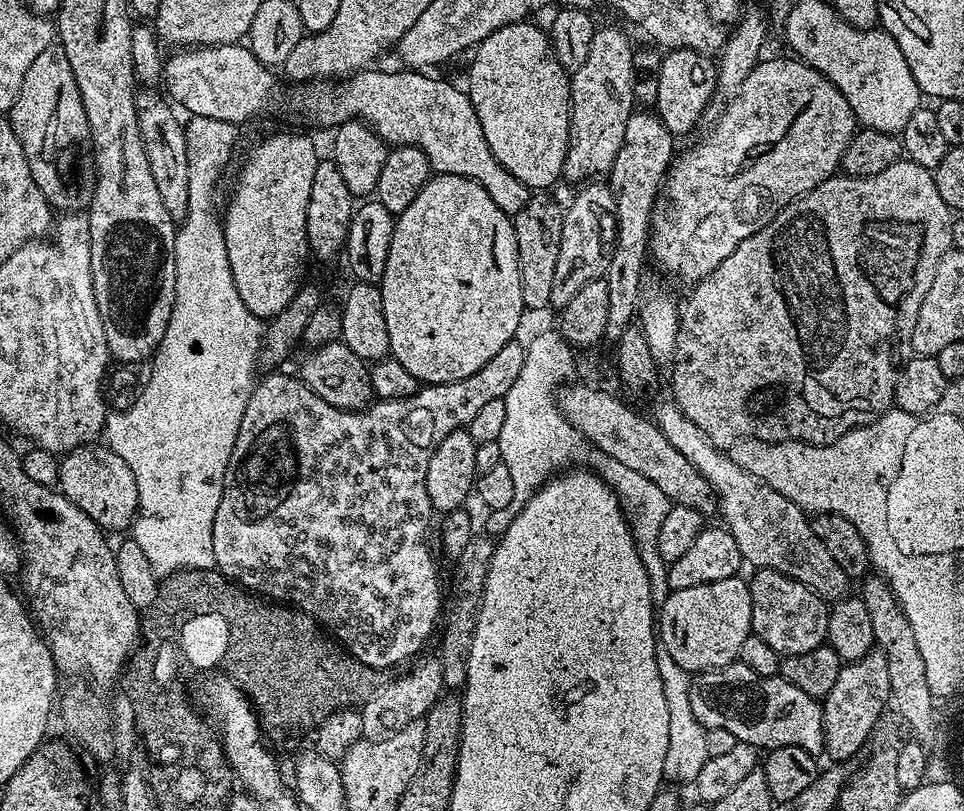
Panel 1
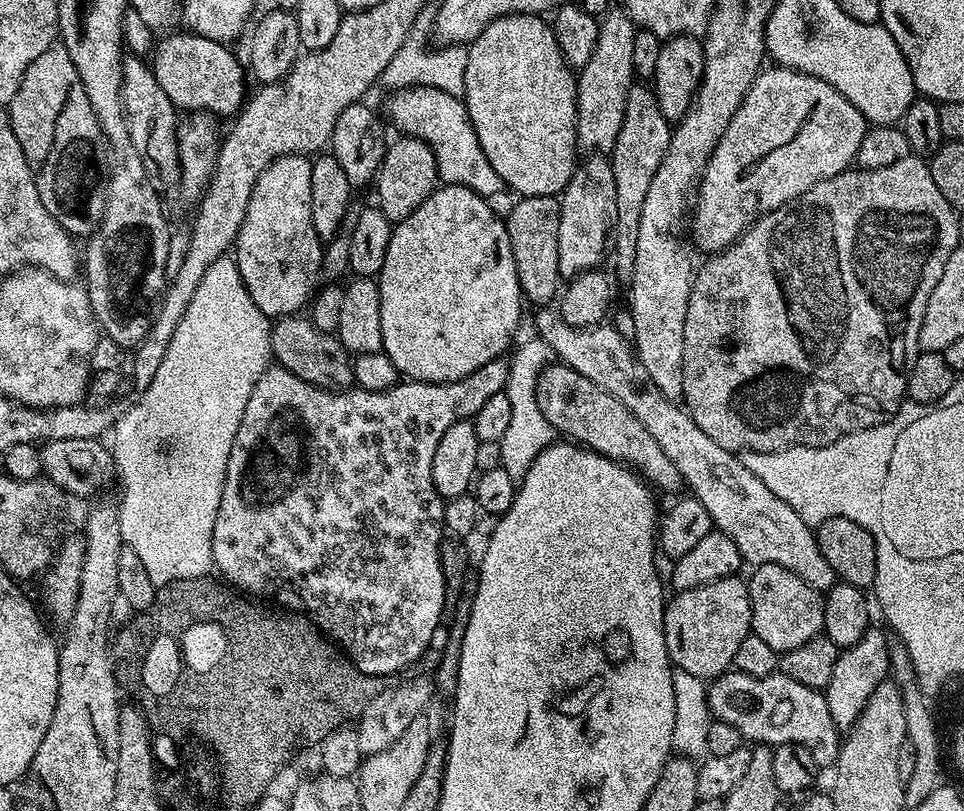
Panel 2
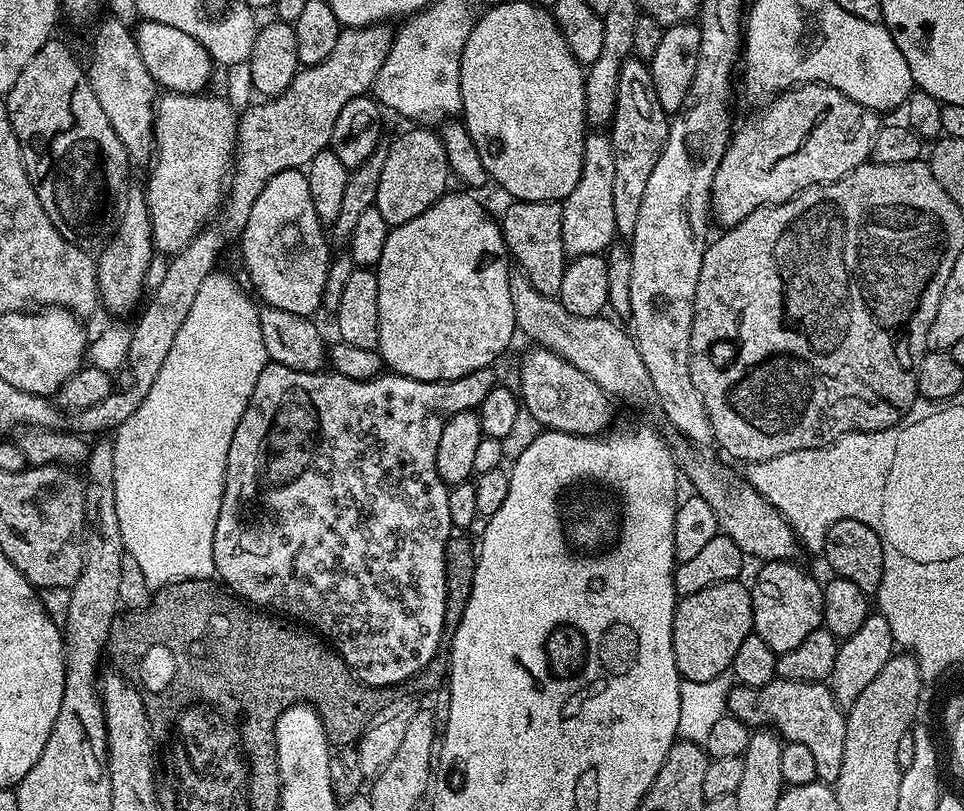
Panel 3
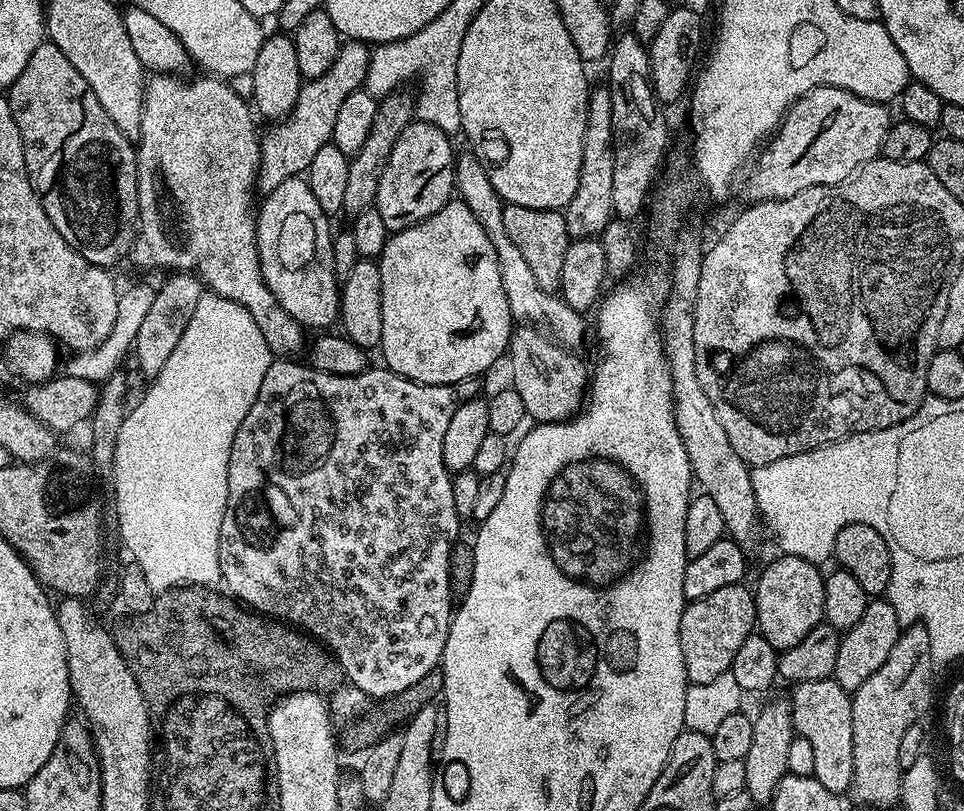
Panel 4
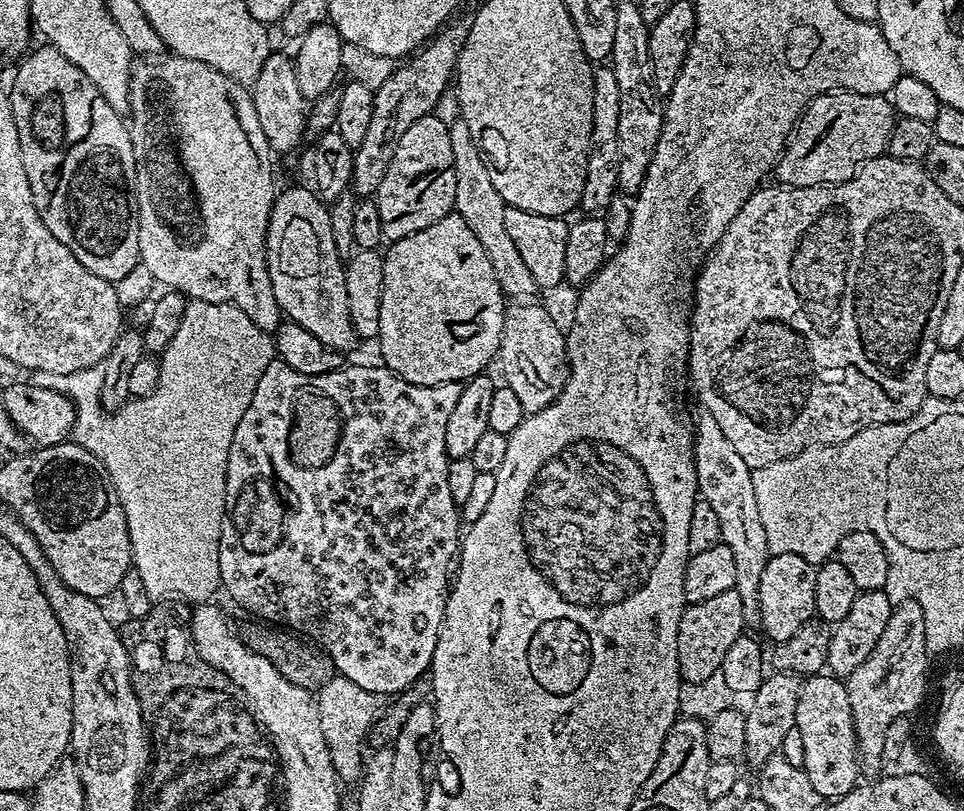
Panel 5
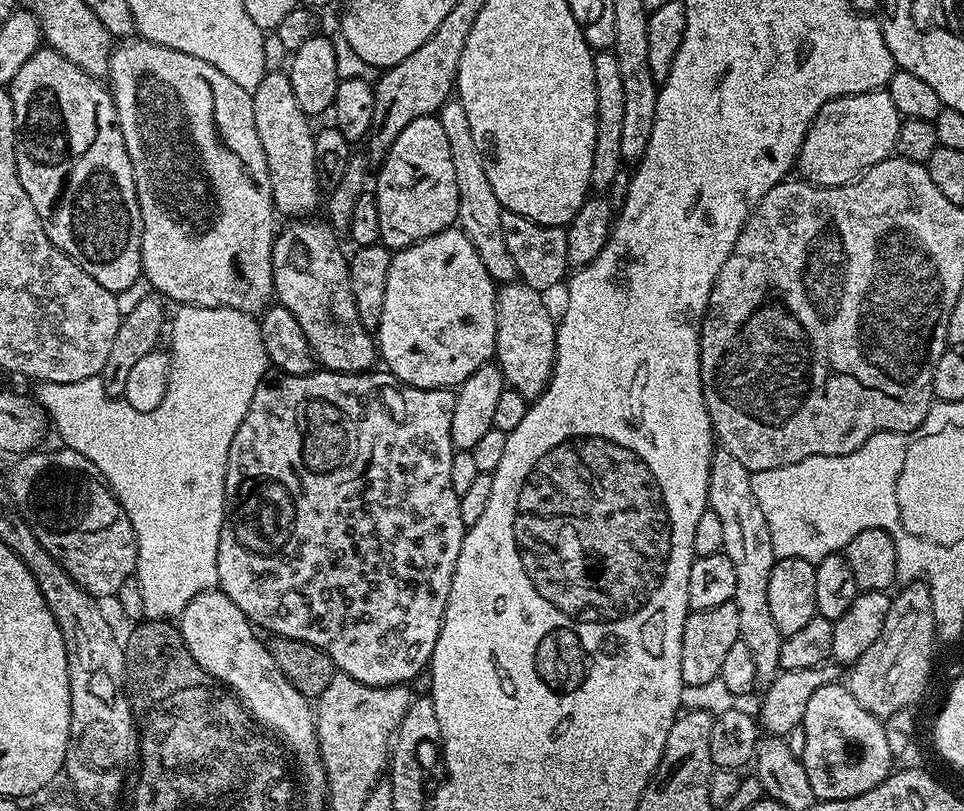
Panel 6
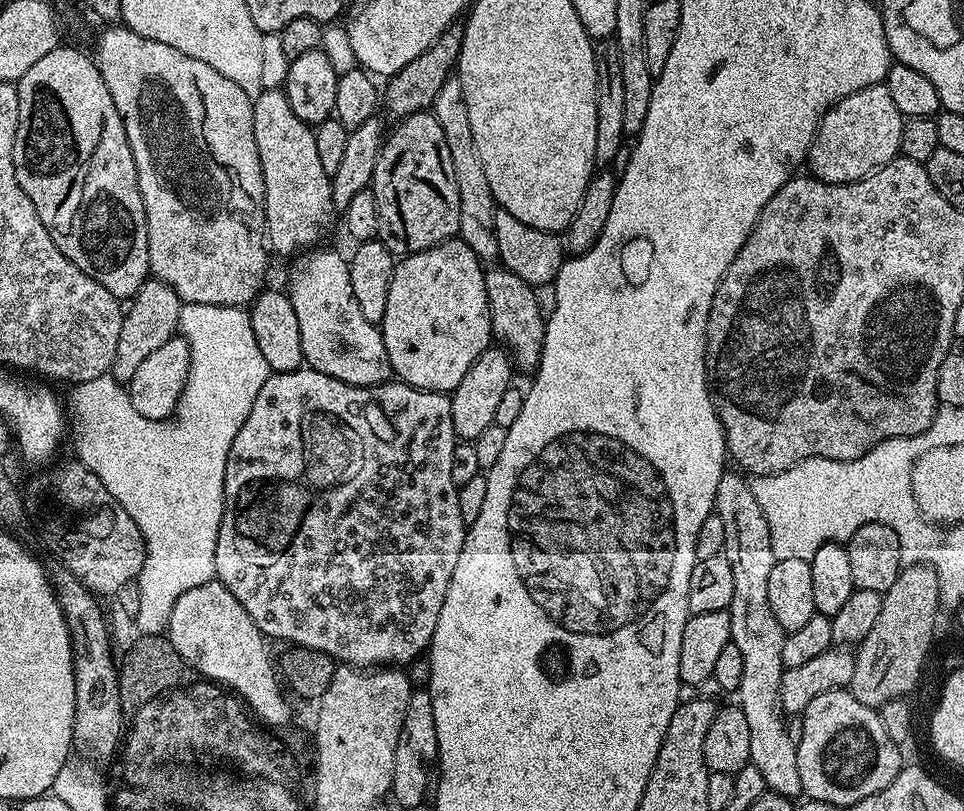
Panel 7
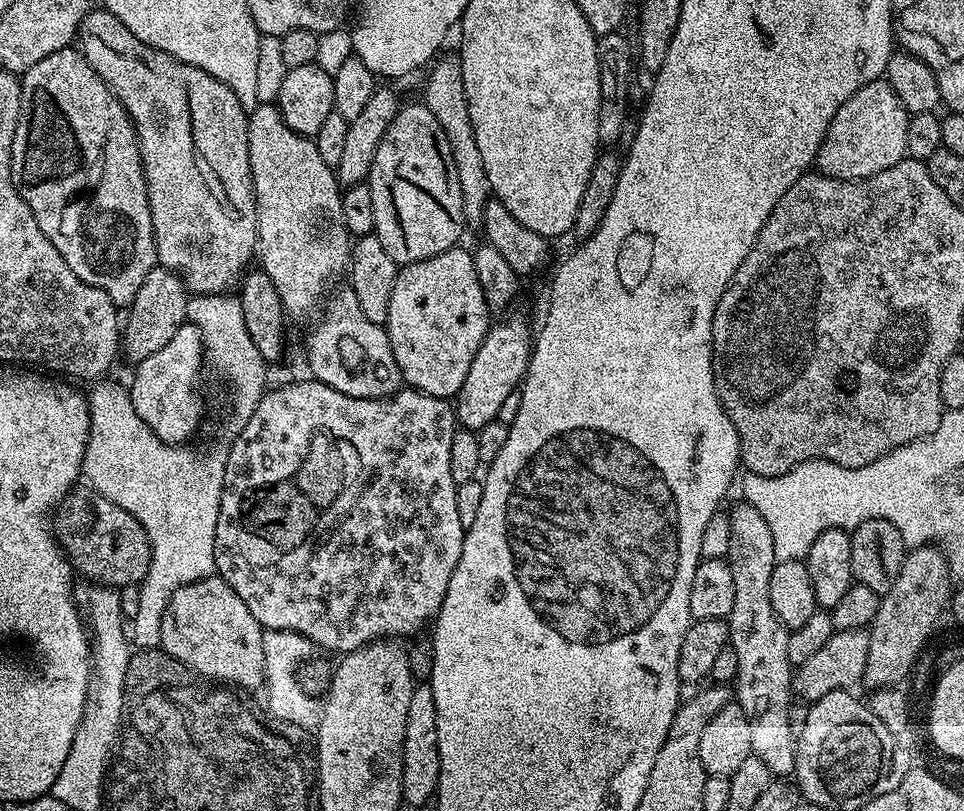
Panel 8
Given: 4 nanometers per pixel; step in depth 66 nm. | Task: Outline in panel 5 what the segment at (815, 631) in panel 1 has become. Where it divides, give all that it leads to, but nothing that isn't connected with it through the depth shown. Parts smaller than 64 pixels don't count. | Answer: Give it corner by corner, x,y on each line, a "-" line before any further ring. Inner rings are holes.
798,554
769,555
766,570
762,570
762,582
758,584
760,623
773,645
786,642
806,622
816,616
817,565
798,558

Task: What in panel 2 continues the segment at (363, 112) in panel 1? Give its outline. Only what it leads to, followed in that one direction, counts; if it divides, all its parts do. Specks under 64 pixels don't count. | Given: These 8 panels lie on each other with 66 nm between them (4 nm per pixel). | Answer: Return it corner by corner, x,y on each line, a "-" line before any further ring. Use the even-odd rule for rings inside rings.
414,86
398,88
391,93
388,100
388,116
392,124
405,136
417,136
422,142
434,150
434,158
438,166
438,177
446,184
461,184
474,190
480,196
493,198
506,185
498,176
498,170
490,166
490,158
482,150
482,142
478,142
478,134
474,134
474,126
470,122
468,107
463,99
454,94
446,94
446,90
438,90
430,86

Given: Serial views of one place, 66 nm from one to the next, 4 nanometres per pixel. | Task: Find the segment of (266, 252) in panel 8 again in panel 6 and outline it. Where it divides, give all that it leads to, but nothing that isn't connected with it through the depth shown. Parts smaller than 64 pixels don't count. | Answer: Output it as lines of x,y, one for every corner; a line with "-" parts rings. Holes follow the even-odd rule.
265,71
262,82
258,82
252,93
252,105
258,142
262,142
262,154
266,154
275,211
292,212
288,214
311,213
308,211
322,200
322,189
314,162
314,128
308,125
311,124
310,117
298,106
298,98
294,98
294,86
290,86
287,71

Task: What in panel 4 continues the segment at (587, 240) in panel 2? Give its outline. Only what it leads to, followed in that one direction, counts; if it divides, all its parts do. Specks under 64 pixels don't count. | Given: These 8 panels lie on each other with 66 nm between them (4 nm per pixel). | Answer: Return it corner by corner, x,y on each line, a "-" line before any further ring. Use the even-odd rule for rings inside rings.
607,86
593,87
588,94
588,117
586,118
586,134
582,142
582,170
578,178
578,190
574,190
574,198
570,198
567,208
563,209
566,218
566,230
572,238
596,238
603,228
614,217
612,207
614,197
610,194
610,186
614,182
614,150
612,149
612,91

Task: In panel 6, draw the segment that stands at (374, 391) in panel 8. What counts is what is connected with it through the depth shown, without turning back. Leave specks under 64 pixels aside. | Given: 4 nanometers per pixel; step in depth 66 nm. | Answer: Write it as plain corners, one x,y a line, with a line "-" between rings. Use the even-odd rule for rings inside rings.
292,218
284,229
275,233
272,241
272,287
275,299
294,318
298,318
298,326
302,326
302,334
306,334
306,342
312,347
313,357
320,360
330,372
367,372
378,360
378,344
373,333
364,327
358,318
357,307
354,306
354,294
350,290
350,274
348,273
349,257
340,249
337,233
327,223
319,224
312,218

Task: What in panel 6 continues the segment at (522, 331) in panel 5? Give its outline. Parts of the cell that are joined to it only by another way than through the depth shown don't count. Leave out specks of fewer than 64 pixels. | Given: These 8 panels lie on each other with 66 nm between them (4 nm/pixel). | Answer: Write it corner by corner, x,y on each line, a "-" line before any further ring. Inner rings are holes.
522,282
499,285
496,294
496,355
495,363
503,374
507,387
518,390
531,402
544,393
544,387
552,376
552,366
556,363
556,325
554,312
548,309
545,297

